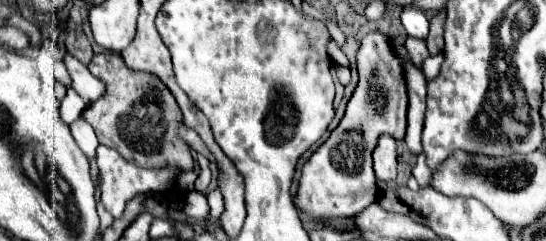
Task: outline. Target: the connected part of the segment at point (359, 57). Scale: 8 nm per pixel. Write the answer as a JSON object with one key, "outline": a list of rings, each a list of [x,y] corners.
{"outline":[[[382,31],[364,35],[356,53],[356,67],[358,85],[346,105],[342,121],[330,133],[328,141],[320,145],[310,161],[306,161],[302,167],[296,205],[312,217],[354,217],[374,203],[380,193],[378,179],[374,179],[372,171],[372,153],[378,145],[378,137],[390,135],[392,139],[402,141],[406,133],[408,89],[404,65],[392,53],[390,37]]]}

